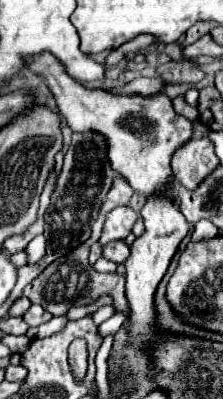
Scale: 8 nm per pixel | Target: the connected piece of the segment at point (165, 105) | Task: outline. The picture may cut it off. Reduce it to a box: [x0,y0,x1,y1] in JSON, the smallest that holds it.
[28,52,194,198]

